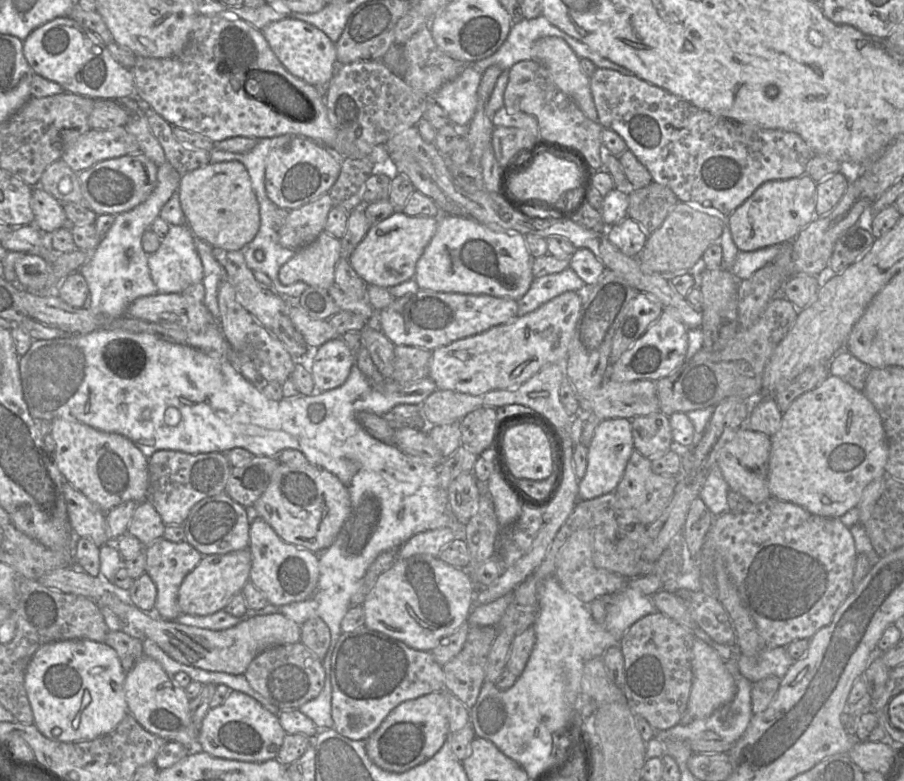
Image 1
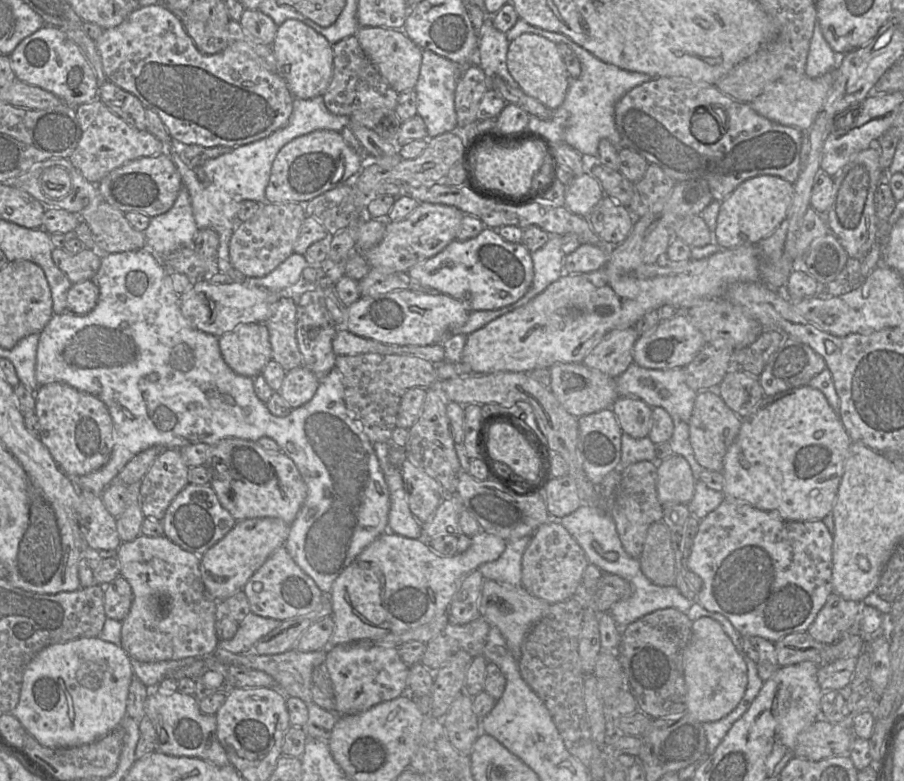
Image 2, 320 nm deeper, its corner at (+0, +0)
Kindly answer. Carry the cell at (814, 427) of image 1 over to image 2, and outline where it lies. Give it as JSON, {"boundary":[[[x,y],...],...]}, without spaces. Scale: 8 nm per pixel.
{"boundary":[[[804,385],[764,396],[749,416],[740,419],[739,433],[723,458],[722,492],[726,498],[745,501],[760,510],[777,512],[788,521],[822,520],[827,516],[832,511],[852,441],[823,393]]]}

